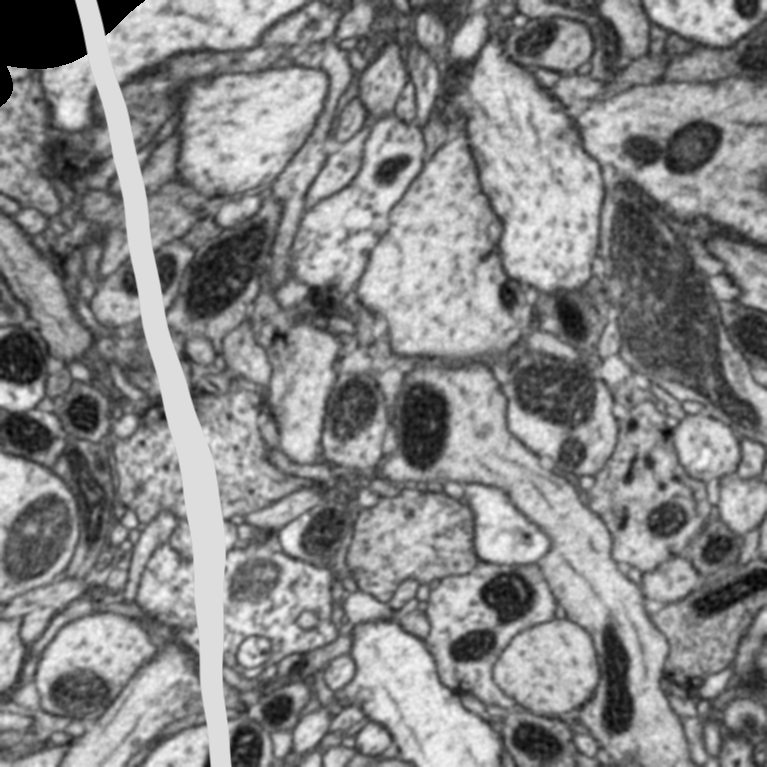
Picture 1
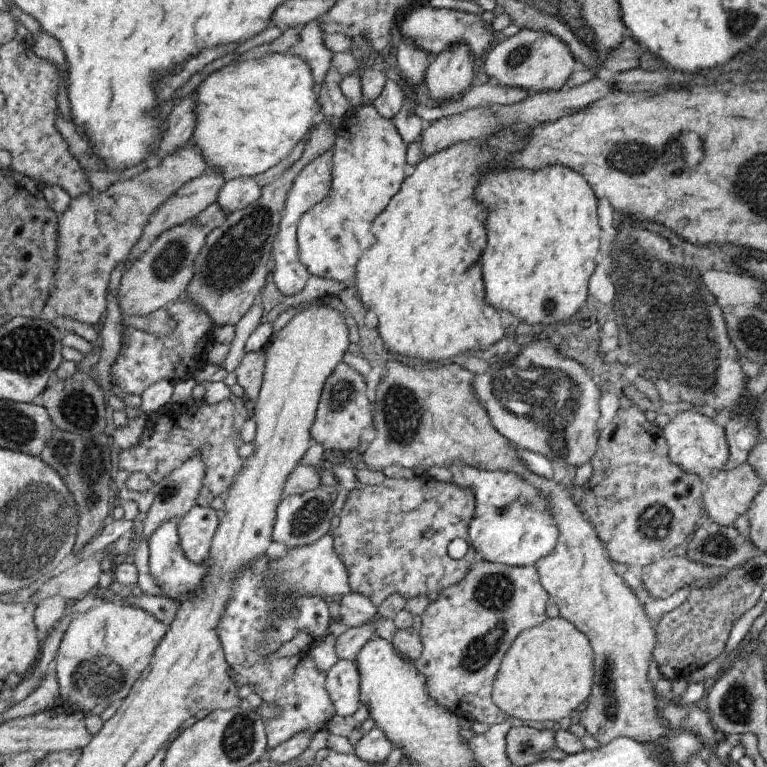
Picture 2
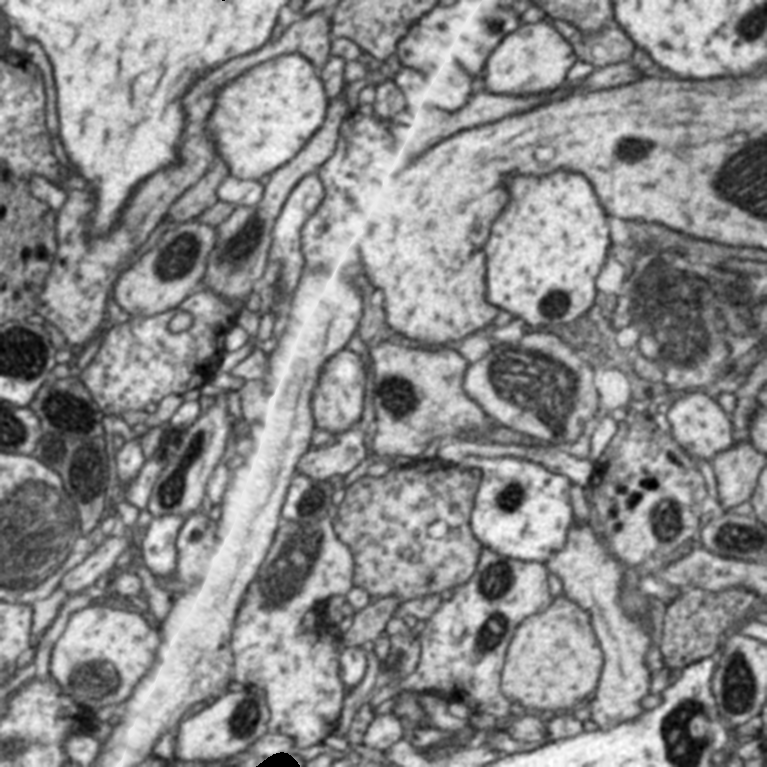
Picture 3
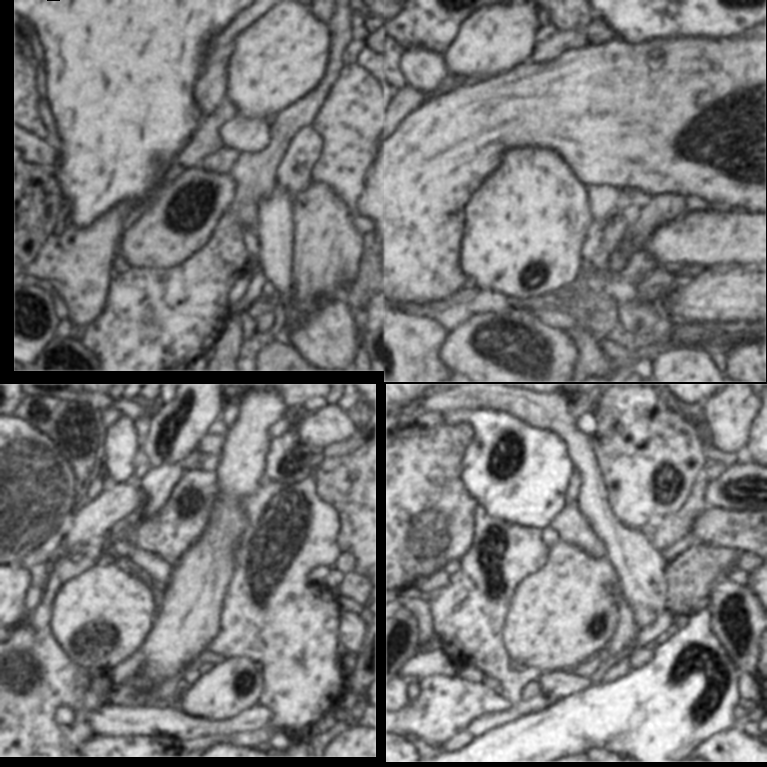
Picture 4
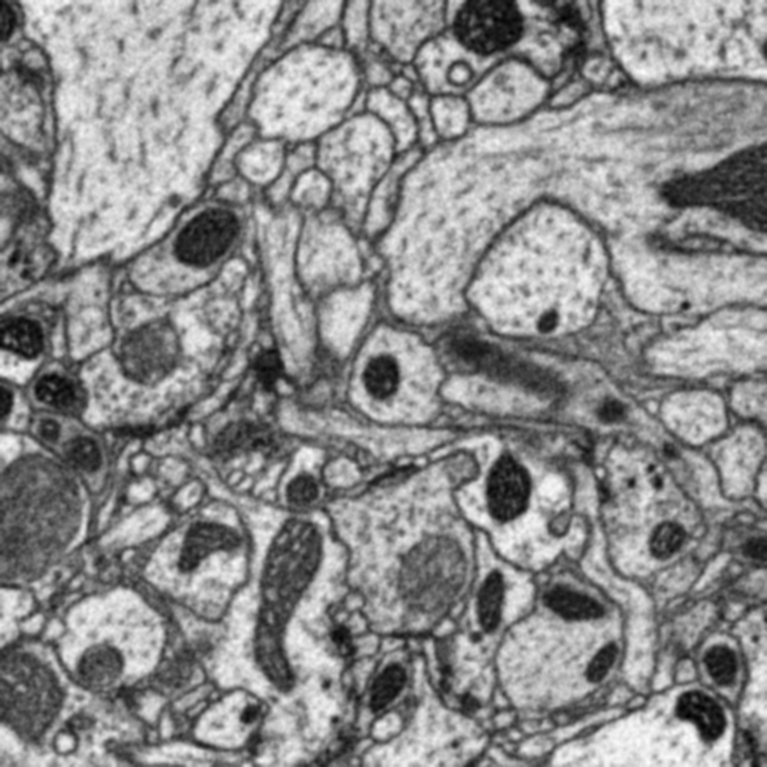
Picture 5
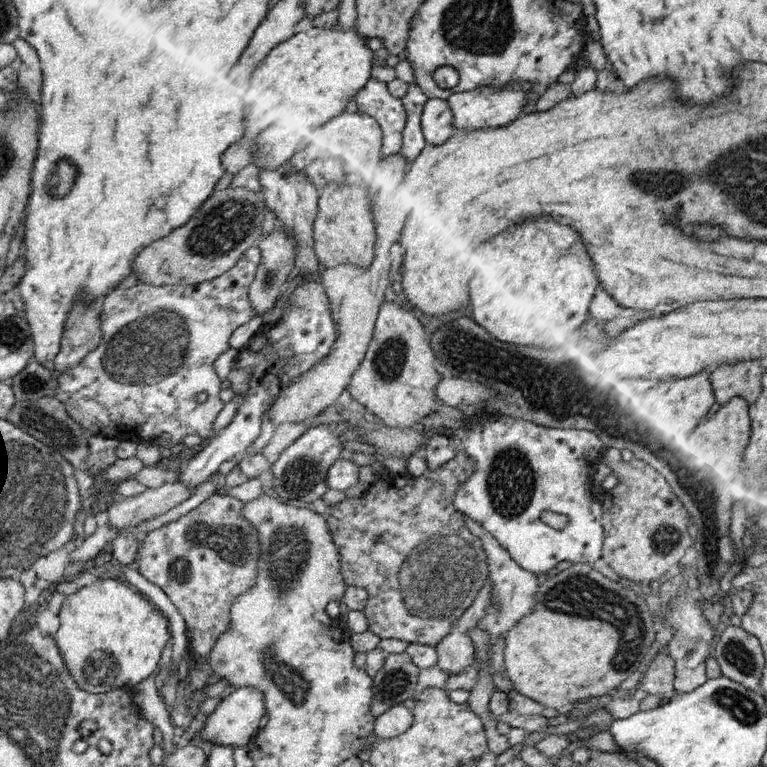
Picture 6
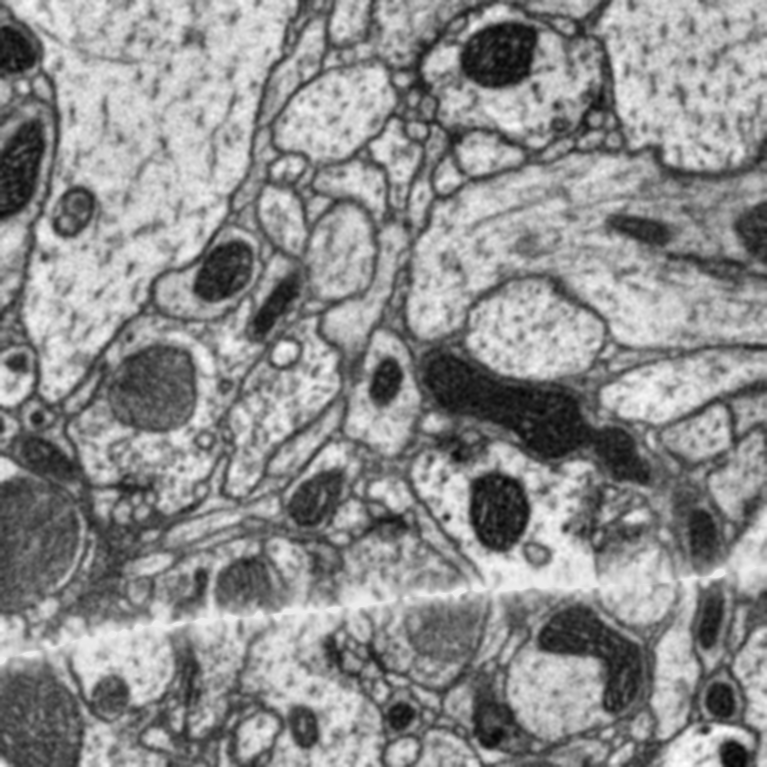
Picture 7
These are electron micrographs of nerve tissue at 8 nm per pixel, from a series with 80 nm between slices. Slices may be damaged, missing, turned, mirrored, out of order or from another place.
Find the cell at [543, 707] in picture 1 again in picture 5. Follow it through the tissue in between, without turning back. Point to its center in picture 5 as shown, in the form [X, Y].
[573, 642]

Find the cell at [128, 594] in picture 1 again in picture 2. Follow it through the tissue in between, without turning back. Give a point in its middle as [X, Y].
[174, 495]

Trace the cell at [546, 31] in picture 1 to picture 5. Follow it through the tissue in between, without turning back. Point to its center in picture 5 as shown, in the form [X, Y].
[513, 89]

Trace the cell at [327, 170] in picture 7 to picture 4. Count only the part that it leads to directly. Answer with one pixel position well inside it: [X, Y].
[356, 111]

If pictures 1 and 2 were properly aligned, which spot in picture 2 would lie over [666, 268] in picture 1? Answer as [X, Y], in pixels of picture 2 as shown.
[666, 273]

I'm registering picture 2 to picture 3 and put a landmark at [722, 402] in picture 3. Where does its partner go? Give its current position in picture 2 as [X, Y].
[718, 409]

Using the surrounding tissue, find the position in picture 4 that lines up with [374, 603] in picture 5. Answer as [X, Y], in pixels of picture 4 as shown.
[367, 561]

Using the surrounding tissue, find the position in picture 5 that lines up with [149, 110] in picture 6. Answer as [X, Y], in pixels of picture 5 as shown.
[154, 112]

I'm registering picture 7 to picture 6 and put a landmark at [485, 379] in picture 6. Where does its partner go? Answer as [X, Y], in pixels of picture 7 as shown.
[481, 414]

